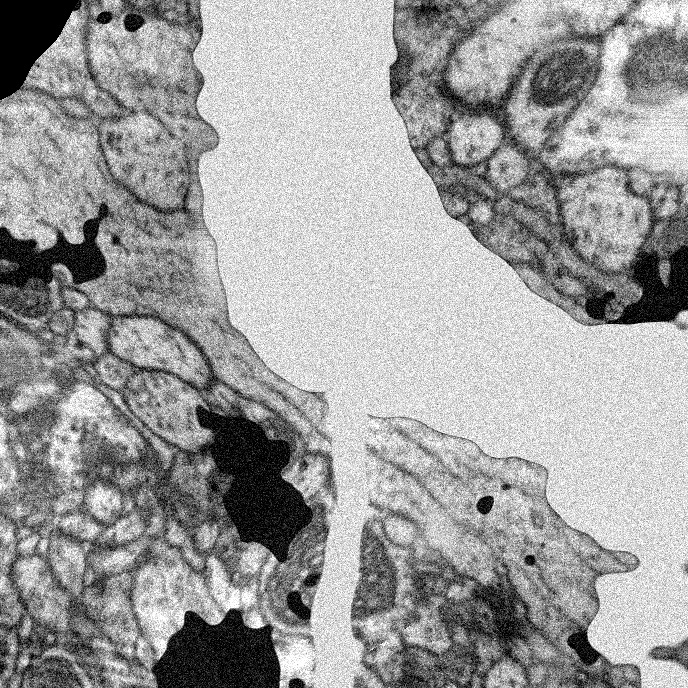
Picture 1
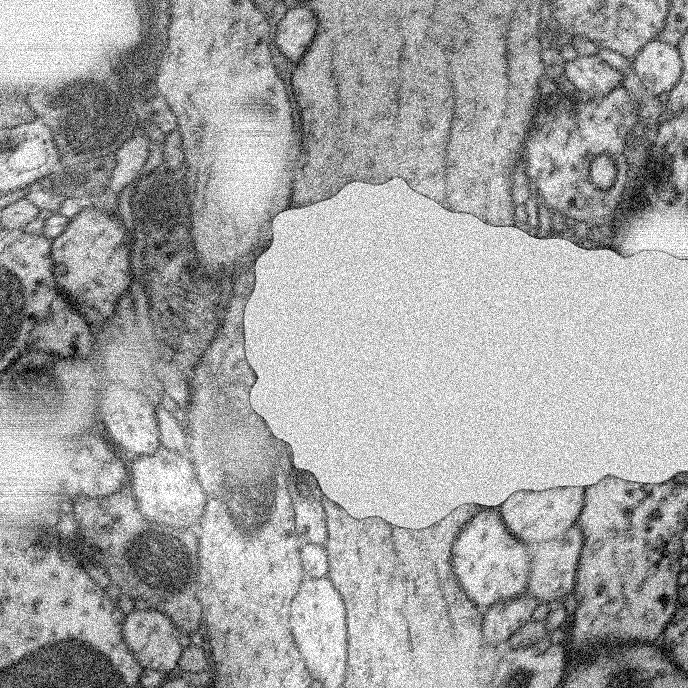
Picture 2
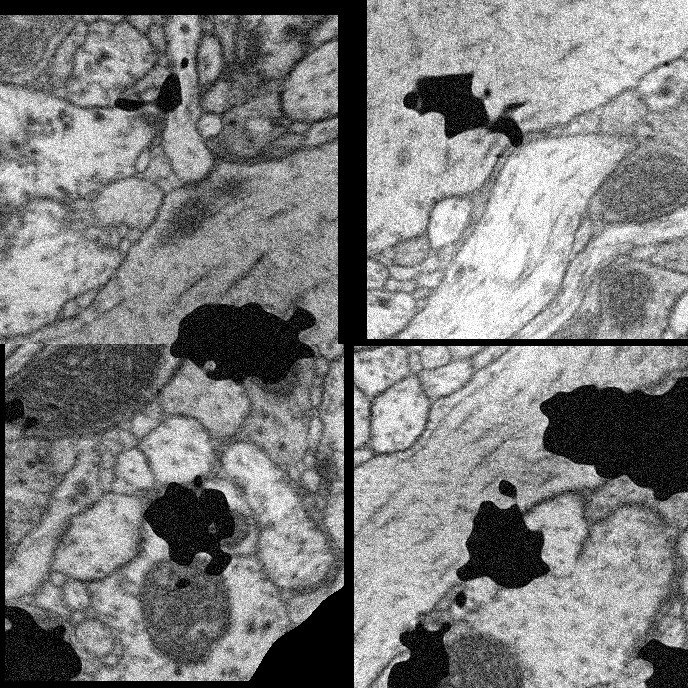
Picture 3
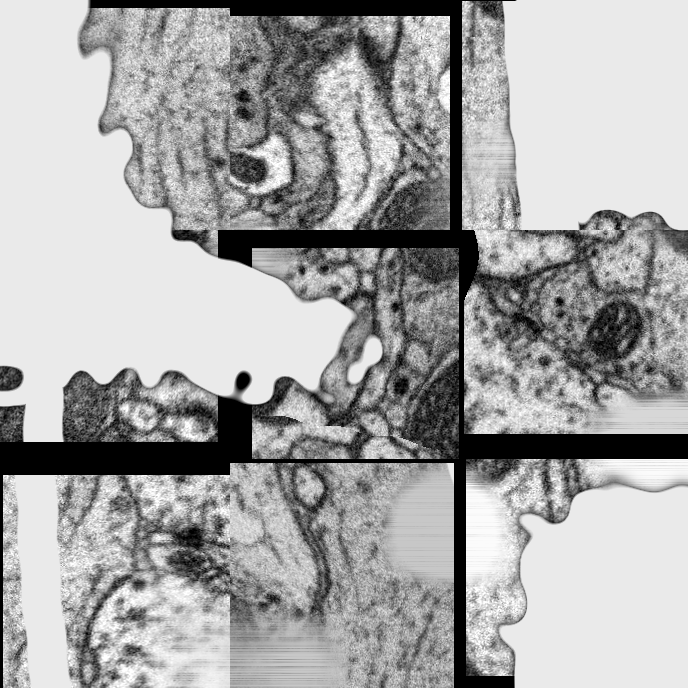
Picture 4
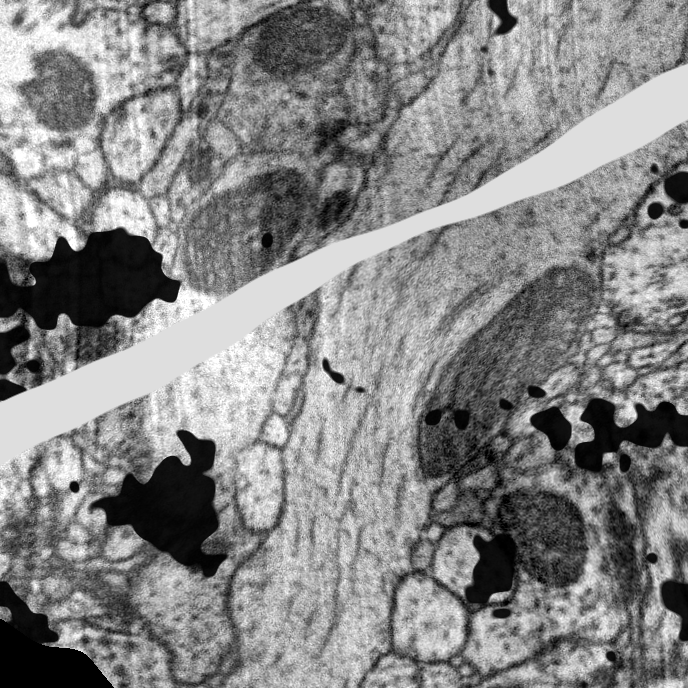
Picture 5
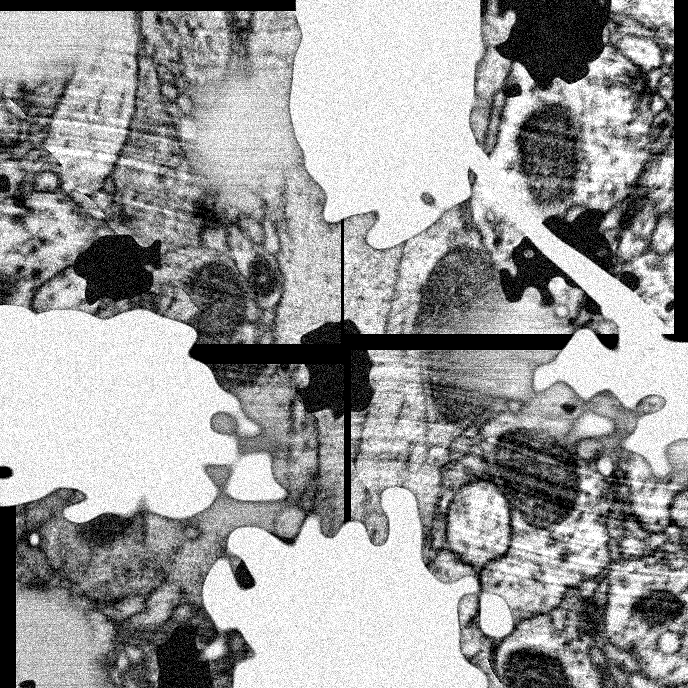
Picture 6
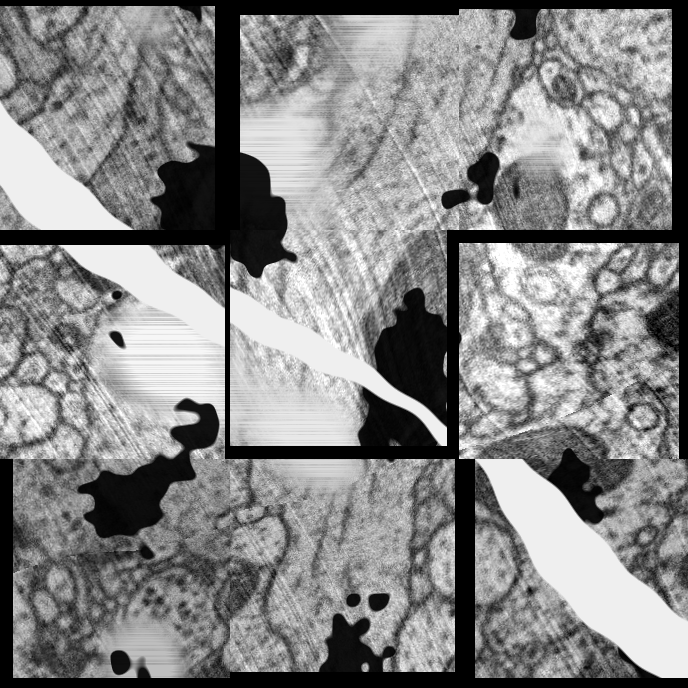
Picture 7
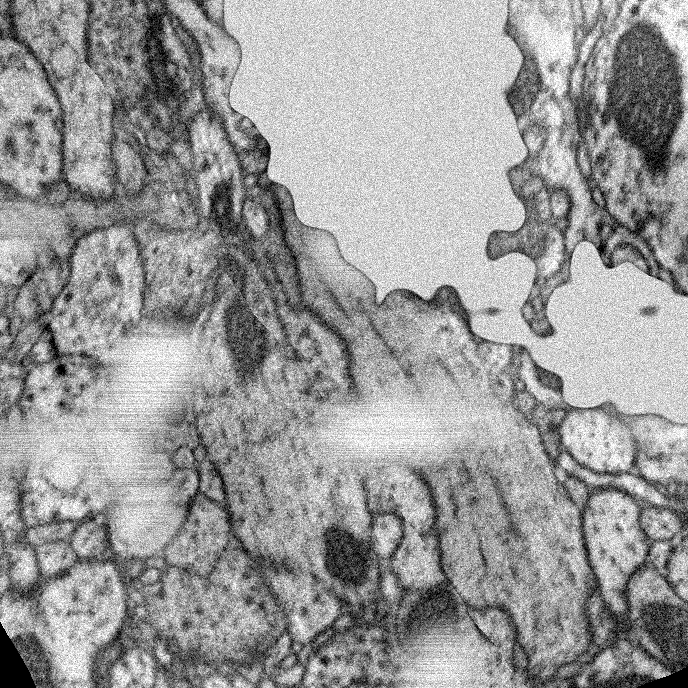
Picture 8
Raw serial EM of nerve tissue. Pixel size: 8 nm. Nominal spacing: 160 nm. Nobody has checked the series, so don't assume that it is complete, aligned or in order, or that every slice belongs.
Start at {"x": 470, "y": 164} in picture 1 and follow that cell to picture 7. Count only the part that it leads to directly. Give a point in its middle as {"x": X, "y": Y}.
{"x": 8, "y": 416}

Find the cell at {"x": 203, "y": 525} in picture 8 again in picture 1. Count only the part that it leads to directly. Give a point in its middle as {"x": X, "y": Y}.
{"x": 415, "y": 113}

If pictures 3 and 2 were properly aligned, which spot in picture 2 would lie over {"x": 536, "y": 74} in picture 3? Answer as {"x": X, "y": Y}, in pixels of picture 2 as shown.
{"x": 338, "y": 176}

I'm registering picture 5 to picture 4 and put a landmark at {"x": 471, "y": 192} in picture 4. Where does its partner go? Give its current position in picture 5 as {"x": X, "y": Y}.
{"x": 343, "y": 578}

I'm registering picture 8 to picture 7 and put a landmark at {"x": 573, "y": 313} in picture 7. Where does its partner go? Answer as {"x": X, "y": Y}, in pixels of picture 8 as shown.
{"x": 562, "y": 142}

